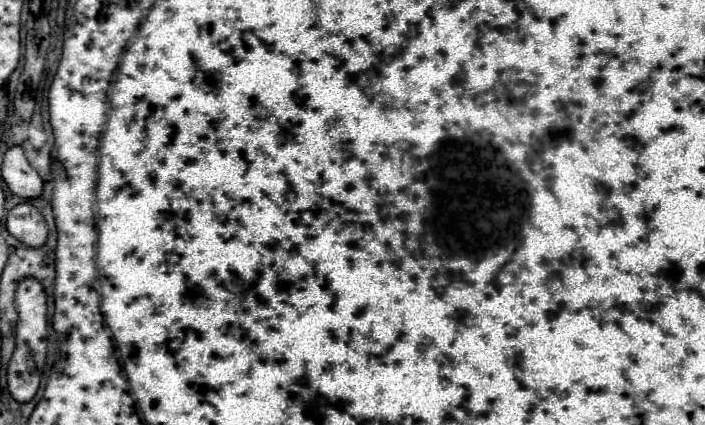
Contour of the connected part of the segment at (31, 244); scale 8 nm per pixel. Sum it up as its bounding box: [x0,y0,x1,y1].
[7,204,47,248]

